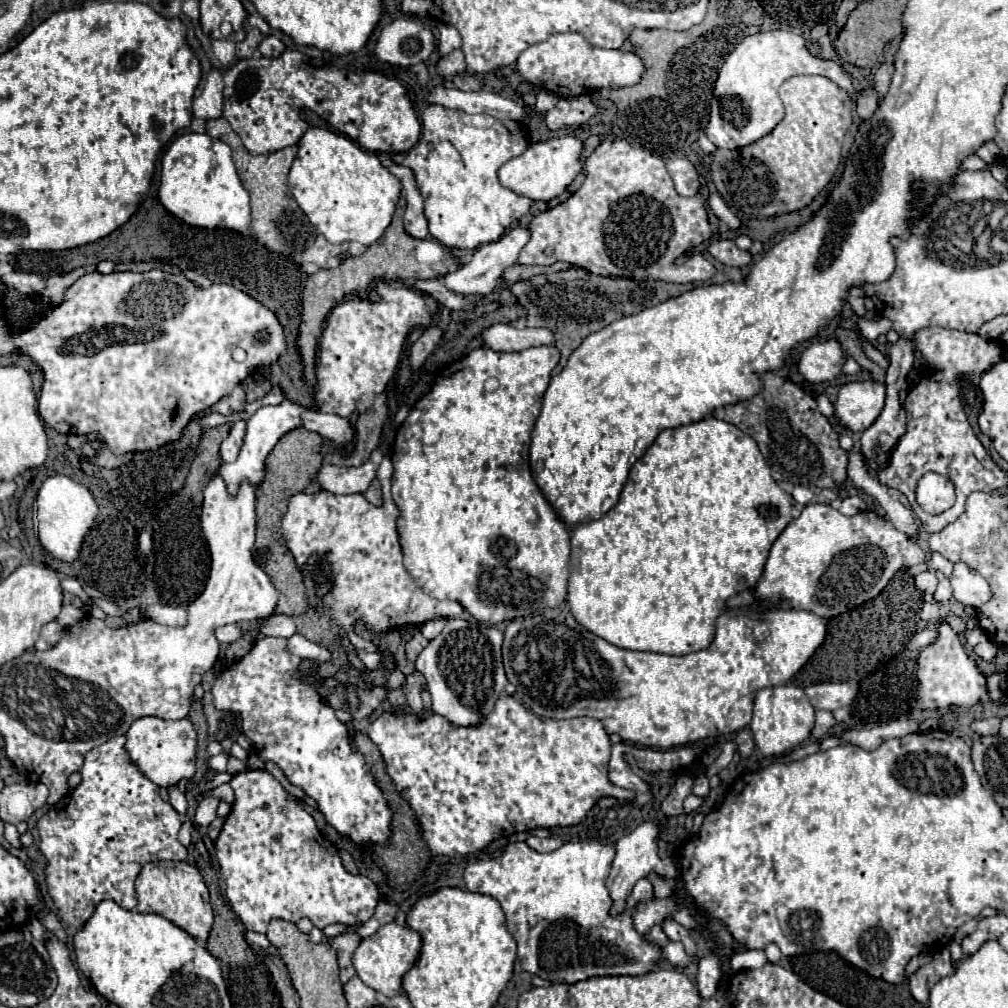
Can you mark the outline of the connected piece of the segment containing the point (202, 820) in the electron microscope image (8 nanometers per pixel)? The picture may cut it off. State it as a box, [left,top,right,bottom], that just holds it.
[195,796,219,826]

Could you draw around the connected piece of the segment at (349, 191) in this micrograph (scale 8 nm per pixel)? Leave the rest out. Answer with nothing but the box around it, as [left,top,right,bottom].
[289,128,401,246]

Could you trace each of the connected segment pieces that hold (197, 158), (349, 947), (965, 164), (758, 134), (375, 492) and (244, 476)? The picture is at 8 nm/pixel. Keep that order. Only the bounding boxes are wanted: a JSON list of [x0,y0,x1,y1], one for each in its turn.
[[159,134,251,234],[325,934,361,982],[959,154,988,172],[705,30,855,150],[363,480,383,506],[219,400,303,496]]

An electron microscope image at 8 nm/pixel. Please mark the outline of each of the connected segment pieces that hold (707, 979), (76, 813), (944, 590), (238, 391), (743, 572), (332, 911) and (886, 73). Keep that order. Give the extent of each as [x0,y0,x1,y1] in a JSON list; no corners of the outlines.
[[697,954,723,998],[37,736,187,928],[935,578,952,602],[211,386,245,416],[567,416,793,656],[215,770,379,932],[875,64,893,100]]

